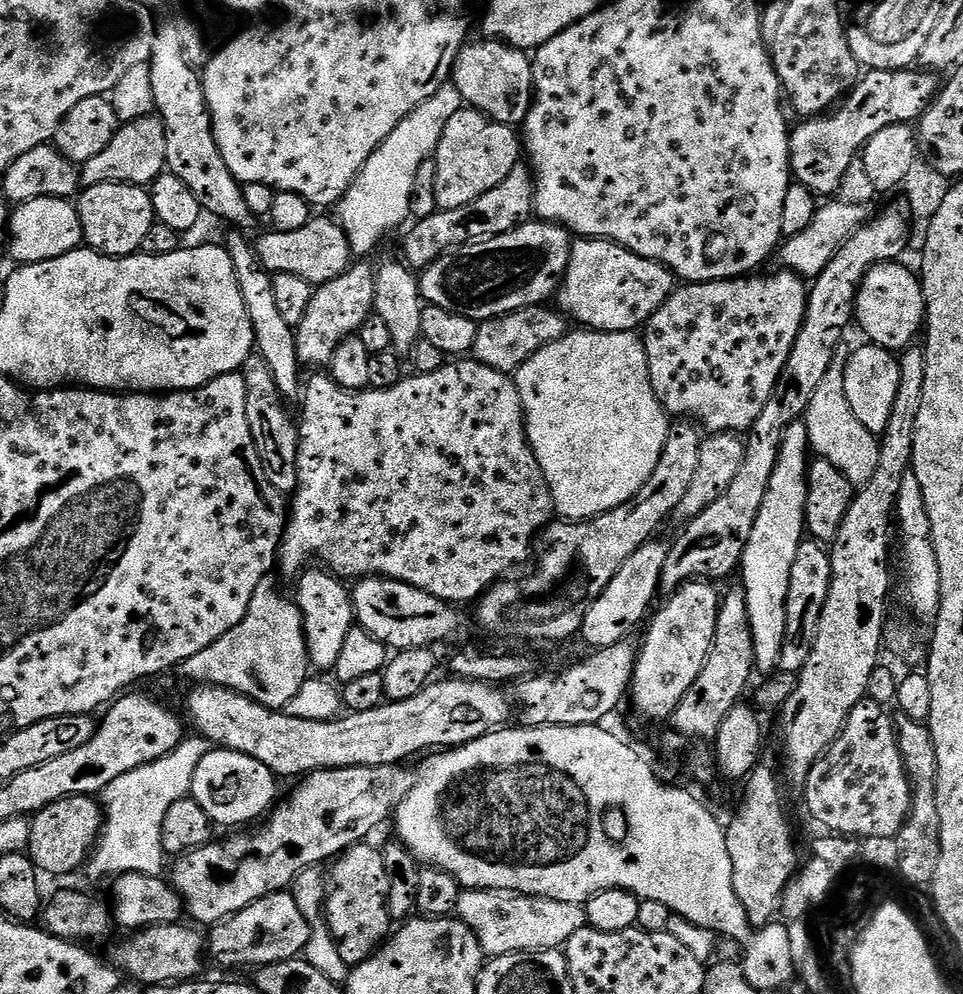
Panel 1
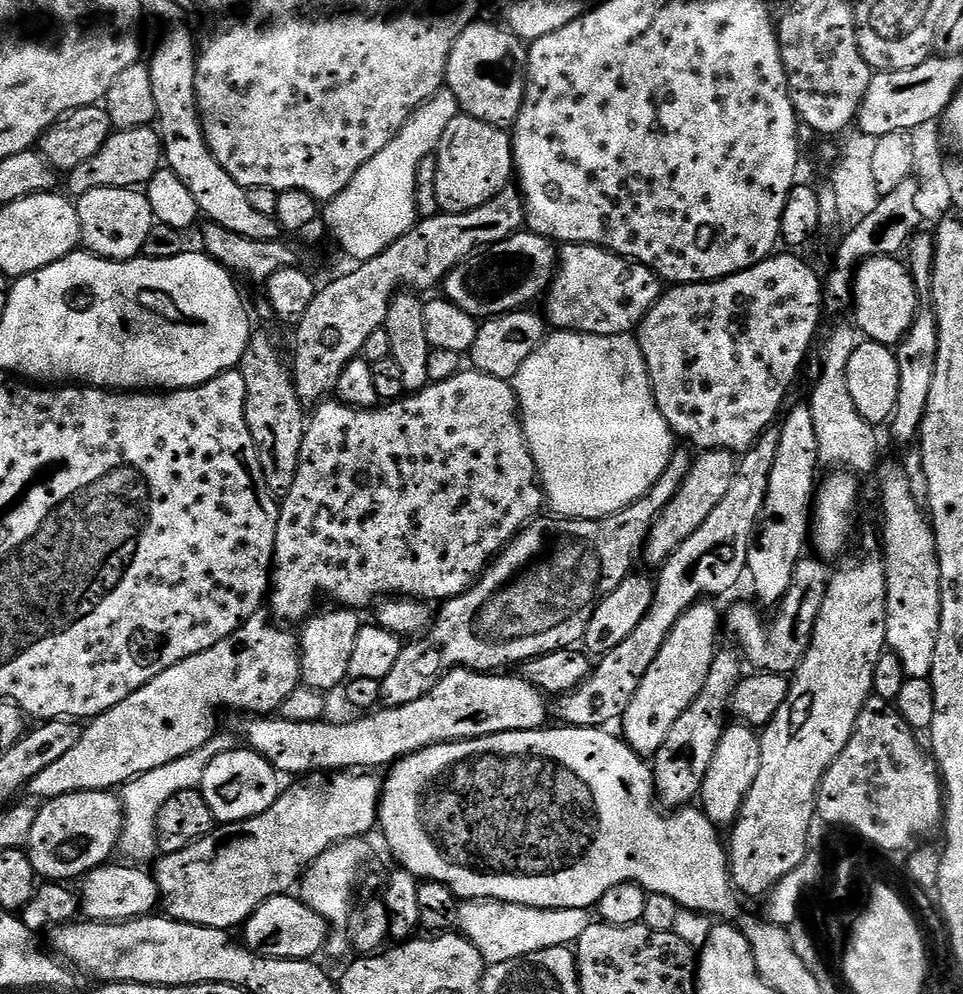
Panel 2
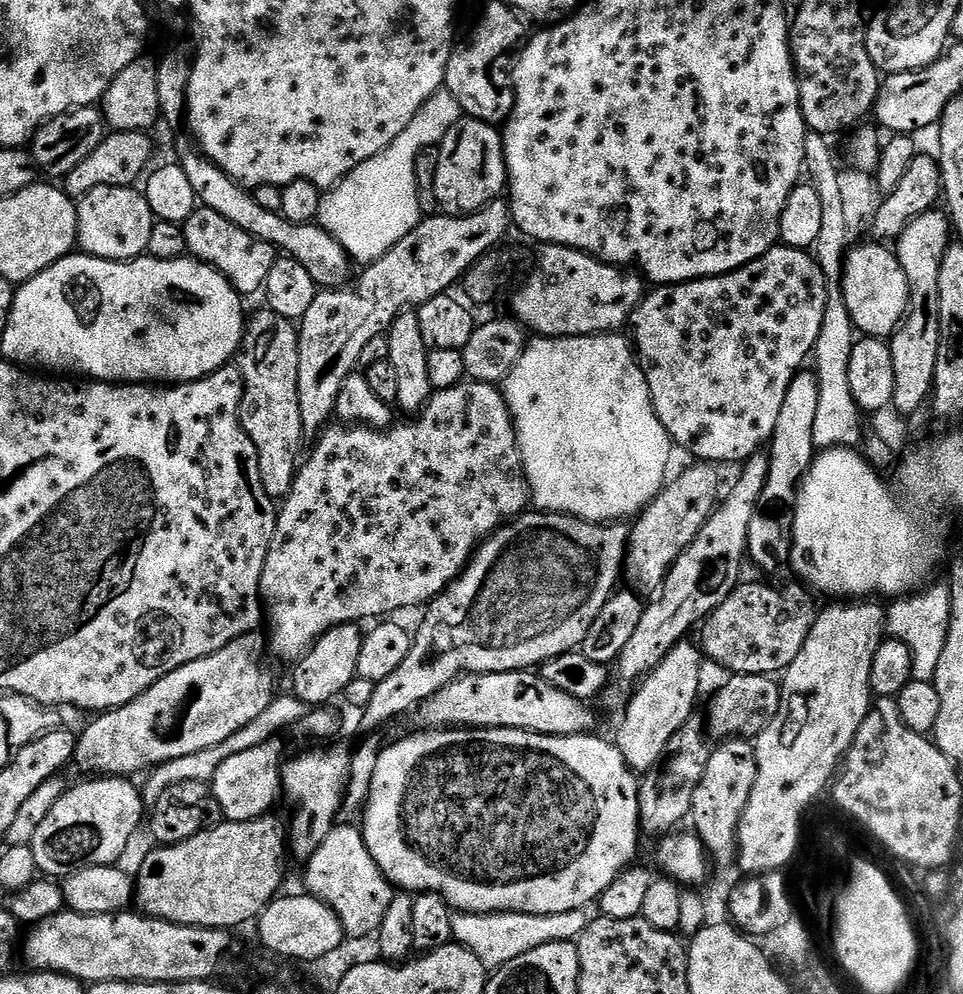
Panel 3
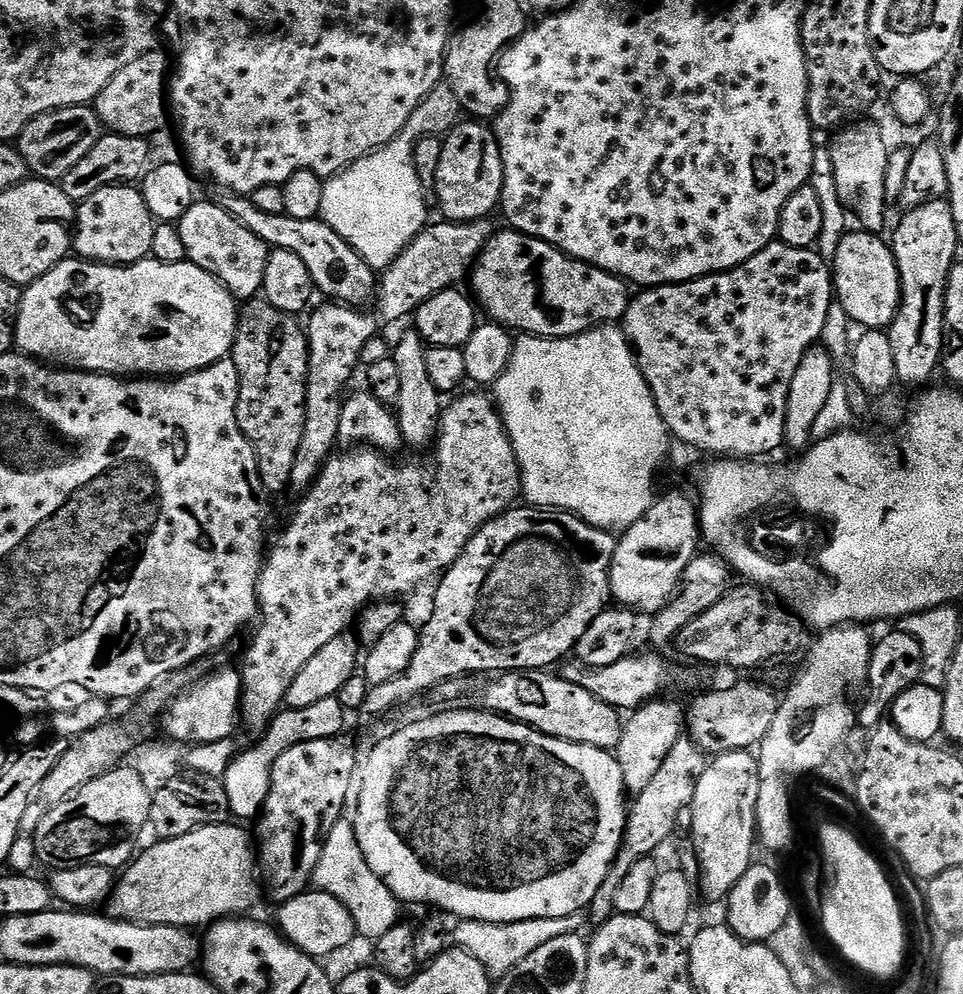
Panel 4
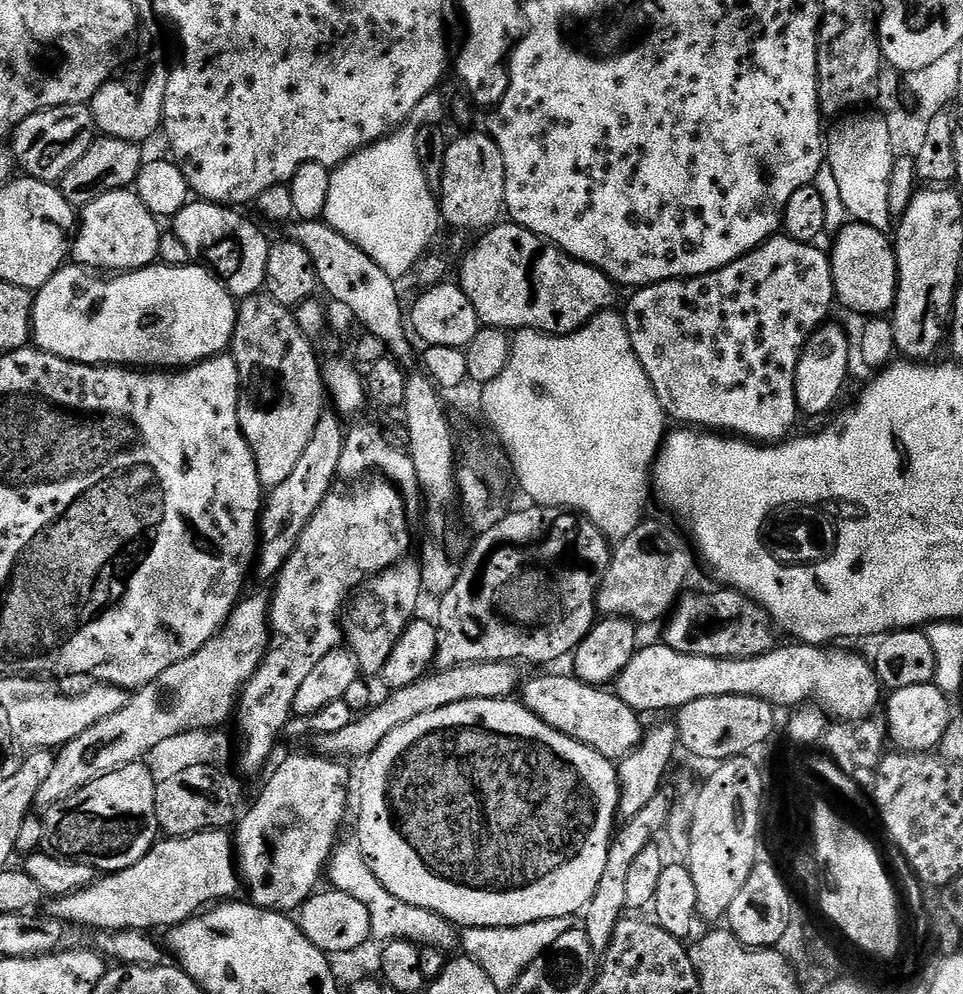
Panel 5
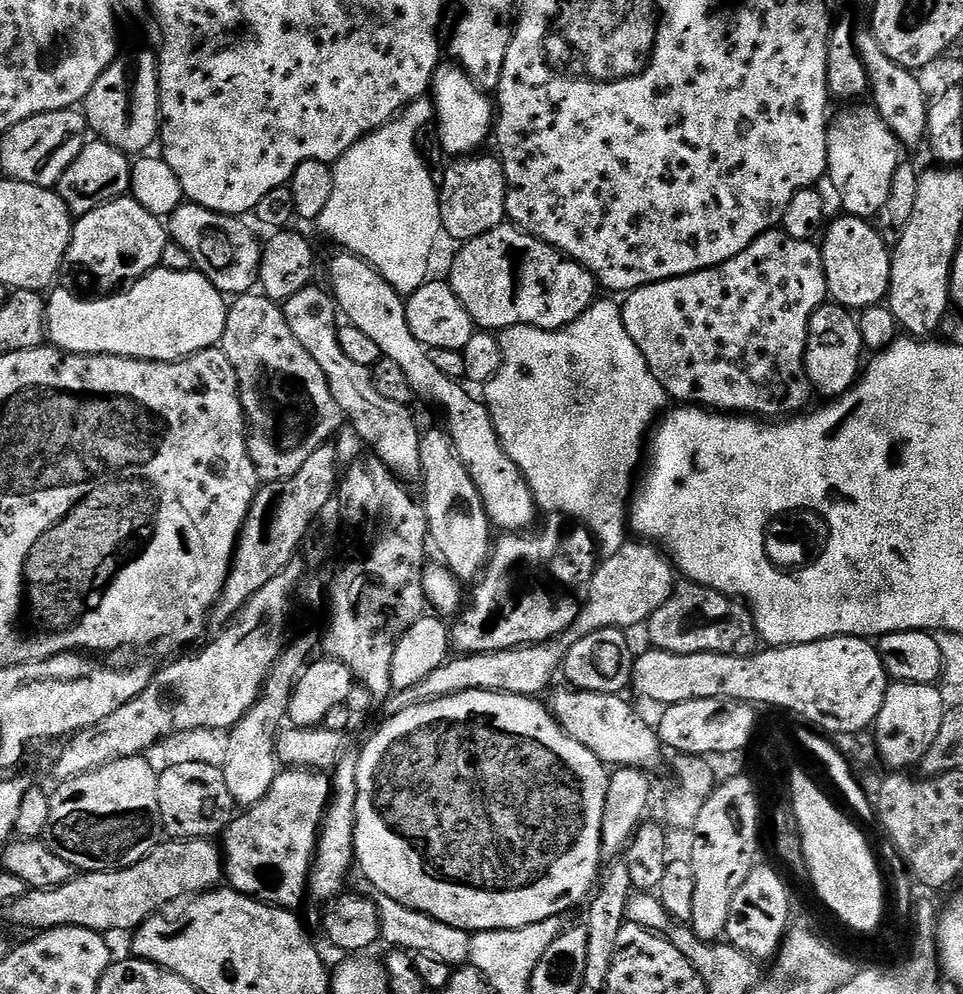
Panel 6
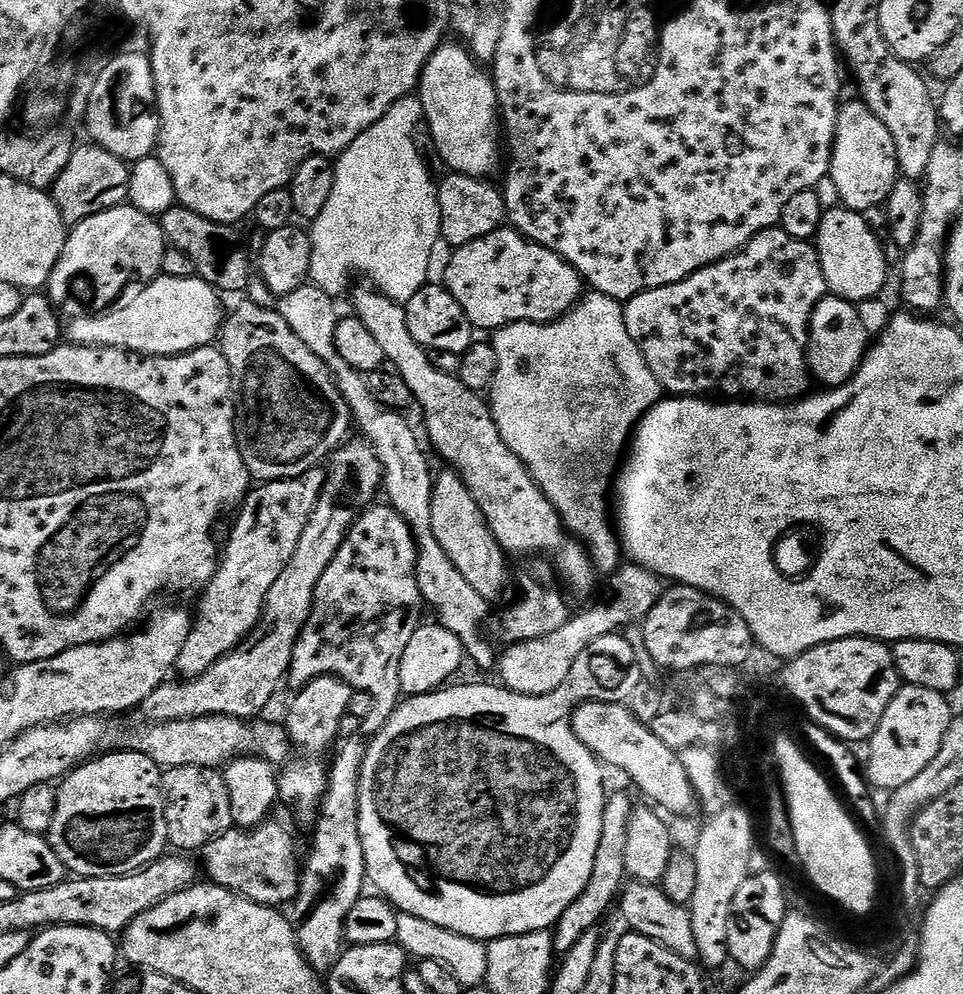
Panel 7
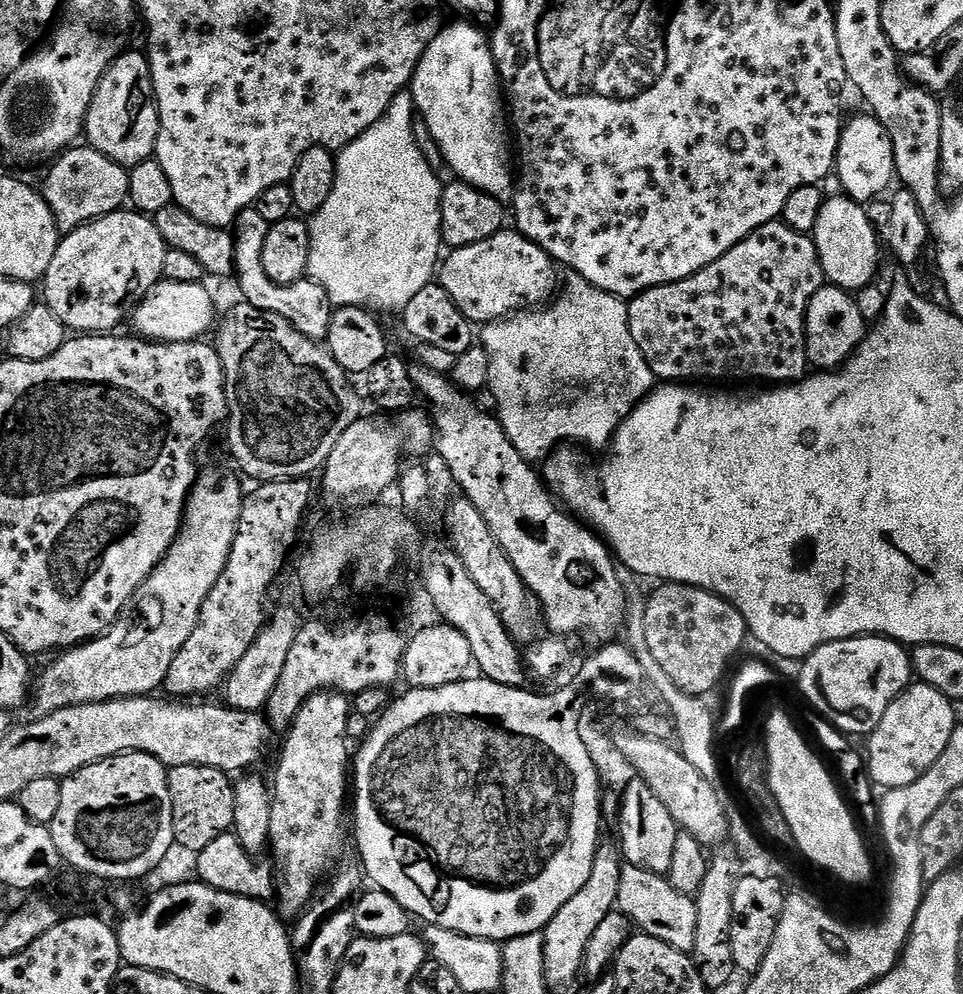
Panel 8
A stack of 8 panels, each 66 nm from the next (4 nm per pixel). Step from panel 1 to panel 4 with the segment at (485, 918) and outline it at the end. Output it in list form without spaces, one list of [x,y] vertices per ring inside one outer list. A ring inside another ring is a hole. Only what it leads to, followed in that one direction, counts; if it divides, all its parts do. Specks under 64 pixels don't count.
[[[577,914],[566,918],[538,918],[537,920],[523,920],[522,922],[510,922],[509,924],[495,924],[494,922],[482,922],[481,920],[460,920],[452,936],[455,947],[469,952],[488,971],[489,977],[499,978],[505,976],[522,958],[530,958],[538,946],[546,946],[550,938],[558,938],[562,934],[571,932],[579,933],[584,924],[585,917]]]

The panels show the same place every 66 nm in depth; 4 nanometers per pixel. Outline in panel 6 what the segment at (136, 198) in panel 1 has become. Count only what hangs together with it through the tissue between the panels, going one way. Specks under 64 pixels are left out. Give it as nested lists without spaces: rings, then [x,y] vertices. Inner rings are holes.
[[[131,195],[120,197],[119,200],[111,200],[108,204],[98,206],[90,210],[90,214],[79,217],[72,225],[72,241],[68,247],[67,263],[76,268],[85,268],[96,280],[104,284],[116,284],[112,286],[124,286],[134,280],[139,280],[148,272],[160,267],[162,250],[170,243],[170,237],[165,221],[161,217],[150,214]]]

